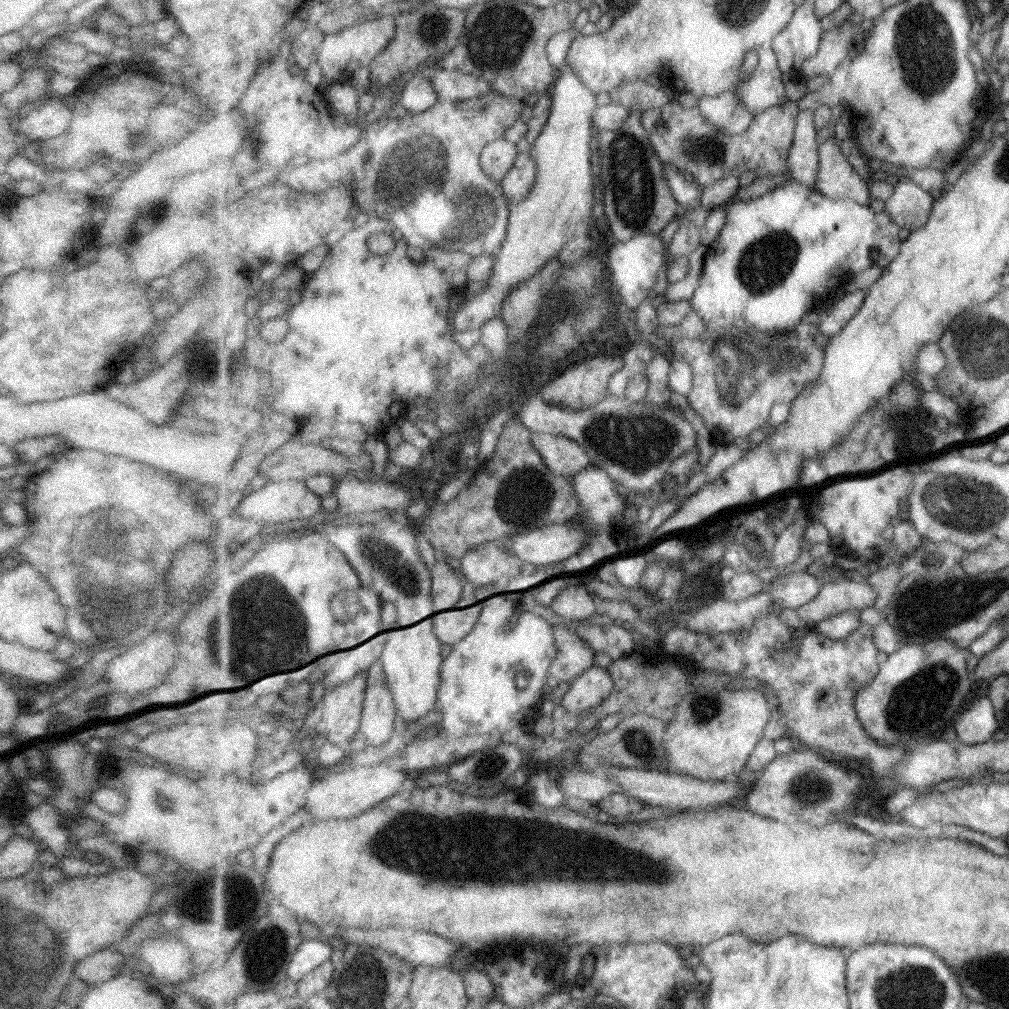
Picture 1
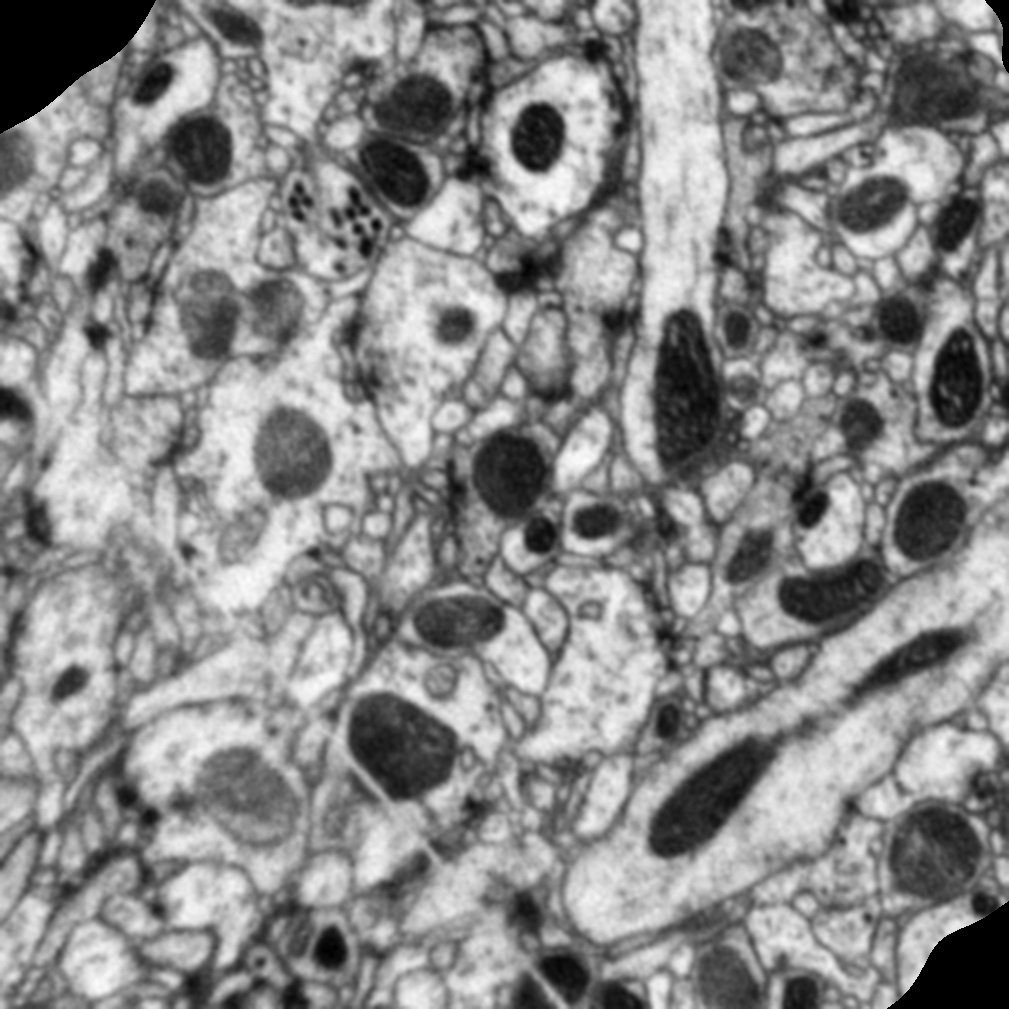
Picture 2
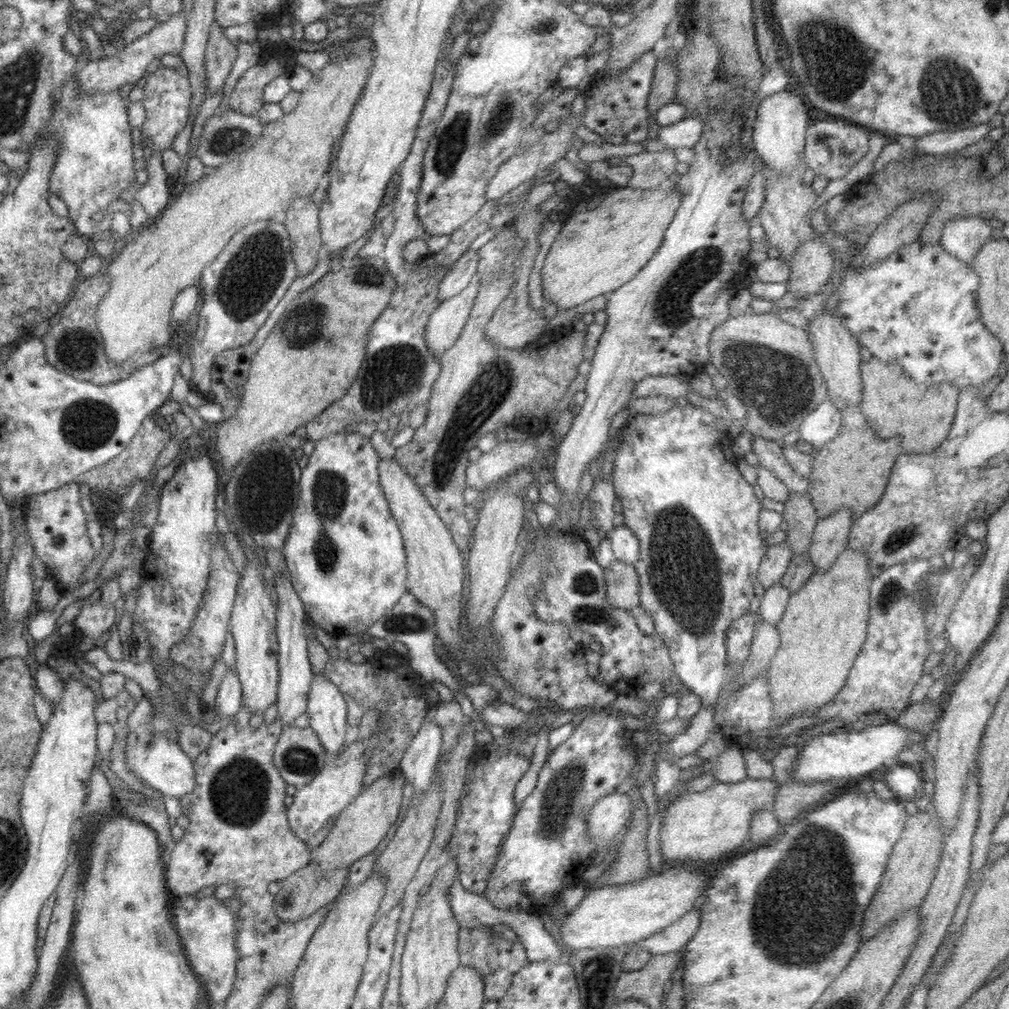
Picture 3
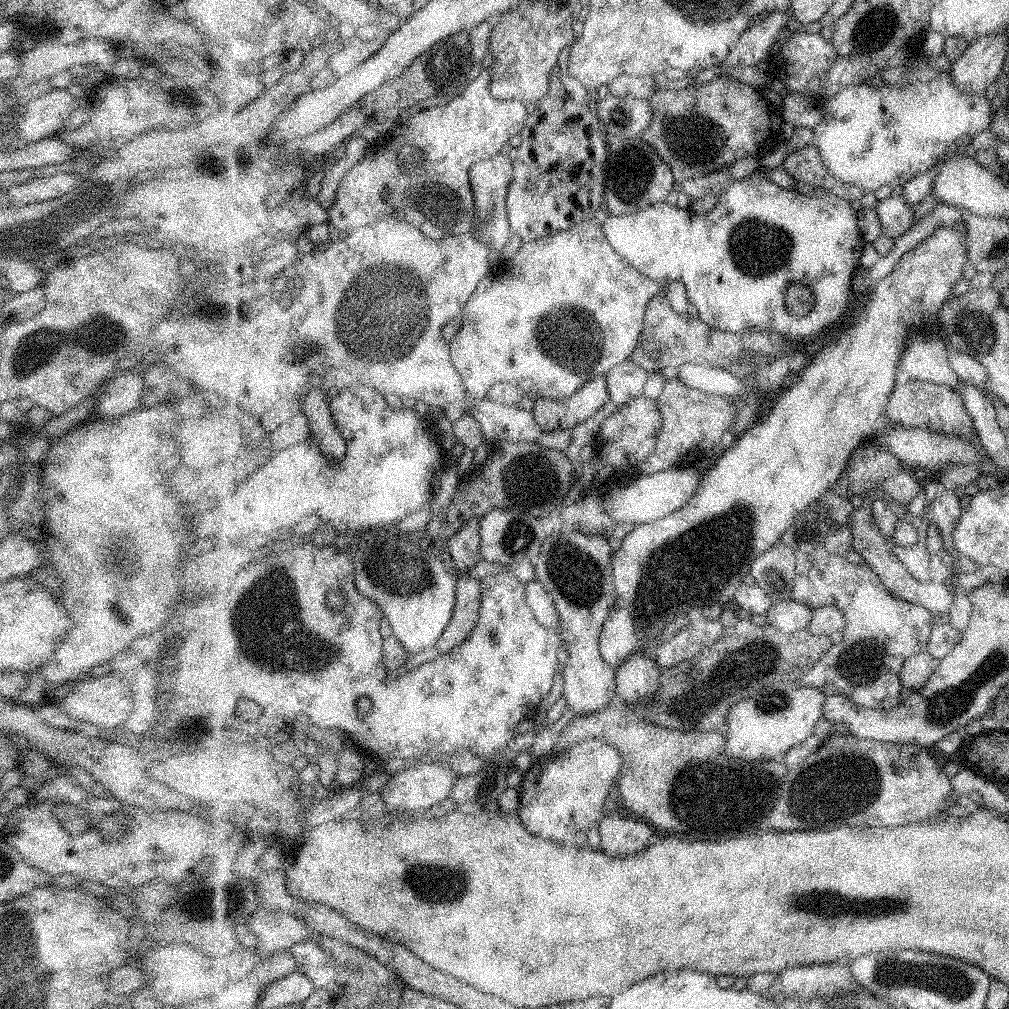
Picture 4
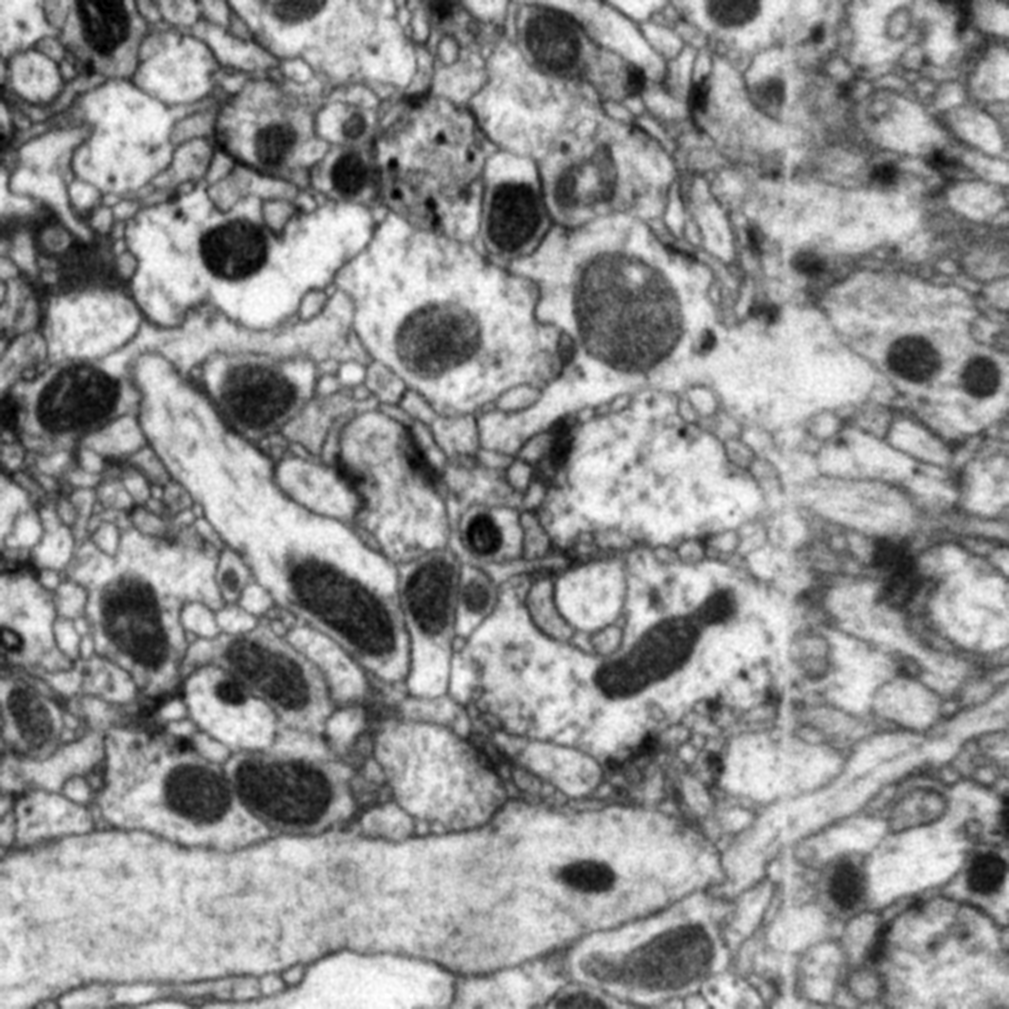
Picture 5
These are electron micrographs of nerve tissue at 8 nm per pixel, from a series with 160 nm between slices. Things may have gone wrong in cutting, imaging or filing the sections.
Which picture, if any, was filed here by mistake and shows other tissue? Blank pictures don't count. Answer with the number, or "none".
3

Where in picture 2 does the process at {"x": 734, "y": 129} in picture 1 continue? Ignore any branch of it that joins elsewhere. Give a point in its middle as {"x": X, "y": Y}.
{"x": 410, "y": 12}

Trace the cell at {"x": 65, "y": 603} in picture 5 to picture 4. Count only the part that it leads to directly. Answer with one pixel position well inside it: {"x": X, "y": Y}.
{"x": 877, "y": 551}

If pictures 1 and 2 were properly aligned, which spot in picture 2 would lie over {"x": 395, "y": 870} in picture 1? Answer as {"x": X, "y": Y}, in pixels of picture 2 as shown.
{"x": 669, "y": 858}

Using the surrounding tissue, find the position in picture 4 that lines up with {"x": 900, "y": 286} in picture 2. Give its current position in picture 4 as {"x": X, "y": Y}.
{"x": 960, "y": 606}

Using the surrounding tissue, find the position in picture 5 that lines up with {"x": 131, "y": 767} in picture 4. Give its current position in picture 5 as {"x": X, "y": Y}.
{"x": 869, "y": 757}

